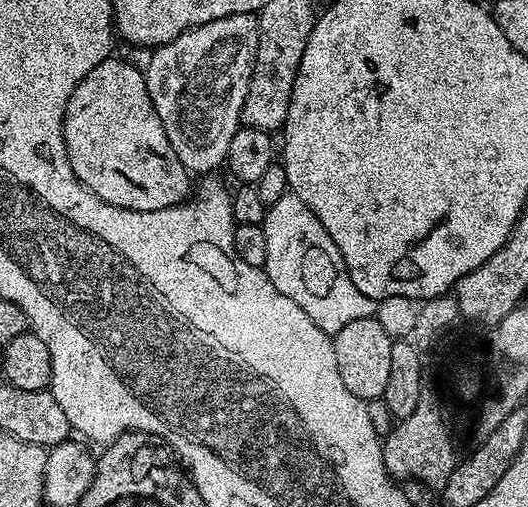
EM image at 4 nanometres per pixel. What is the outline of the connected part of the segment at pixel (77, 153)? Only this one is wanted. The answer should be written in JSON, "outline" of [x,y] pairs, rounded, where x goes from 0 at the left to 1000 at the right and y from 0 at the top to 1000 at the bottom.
{"outline":[[[206,114],[150,160],[127,203],[119,278],[138,343],[184,391],[237,414],[313,414],[364,385],[364,341],[335,312],[282,193],[278,154],[241,118]]]}

